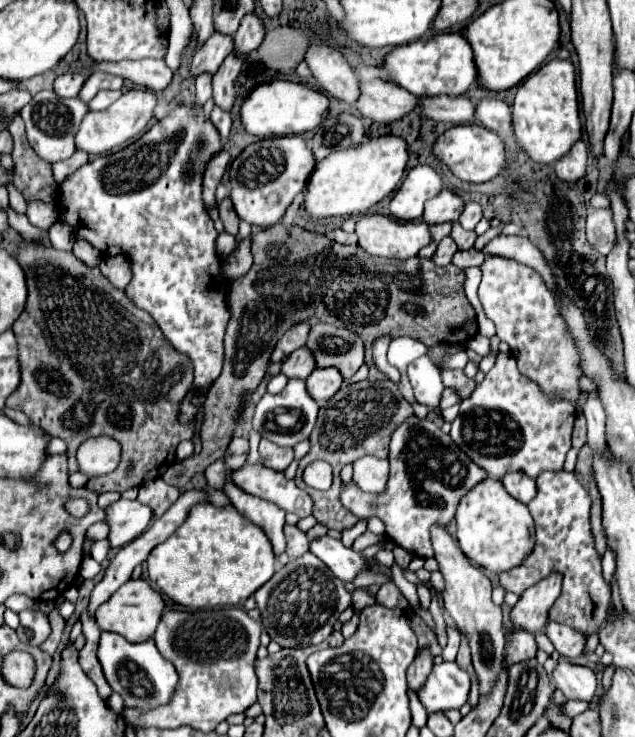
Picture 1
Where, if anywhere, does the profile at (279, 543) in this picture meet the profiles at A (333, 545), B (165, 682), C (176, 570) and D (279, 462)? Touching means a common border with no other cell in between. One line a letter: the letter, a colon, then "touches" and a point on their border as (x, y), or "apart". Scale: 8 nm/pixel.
A: apart
B: apart
C: touches (257, 525)
D: apart

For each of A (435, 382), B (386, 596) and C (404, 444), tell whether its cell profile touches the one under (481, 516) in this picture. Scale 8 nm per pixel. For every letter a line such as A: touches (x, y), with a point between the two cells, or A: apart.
A: apart
B: apart
C: touches (465, 495)

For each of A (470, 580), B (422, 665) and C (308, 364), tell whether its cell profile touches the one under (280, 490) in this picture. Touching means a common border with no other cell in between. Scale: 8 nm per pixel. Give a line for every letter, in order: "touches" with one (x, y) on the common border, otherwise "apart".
A: apart
B: apart
C: apart

